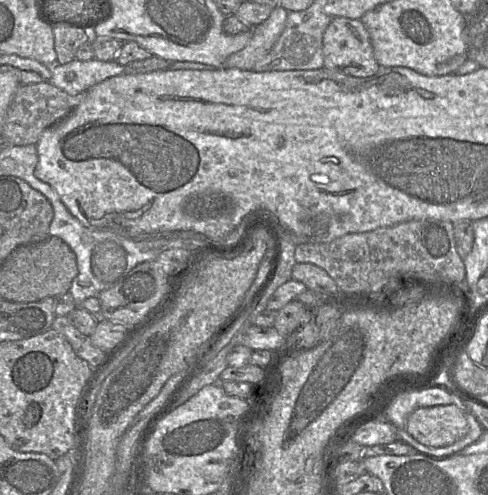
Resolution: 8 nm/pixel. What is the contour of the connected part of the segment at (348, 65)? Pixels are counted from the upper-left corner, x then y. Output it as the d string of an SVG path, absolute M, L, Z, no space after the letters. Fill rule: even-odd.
M334 17L323 35L324 67L353 77L369 77L377 73L379 64L375 59L369 33L361 19Z

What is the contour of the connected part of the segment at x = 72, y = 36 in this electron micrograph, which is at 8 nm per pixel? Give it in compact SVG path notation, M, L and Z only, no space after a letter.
M54 25L54 48L57 55L57 63L66 64L74 60L78 48L90 42L92 30L92 28L83 28L76 25Z

